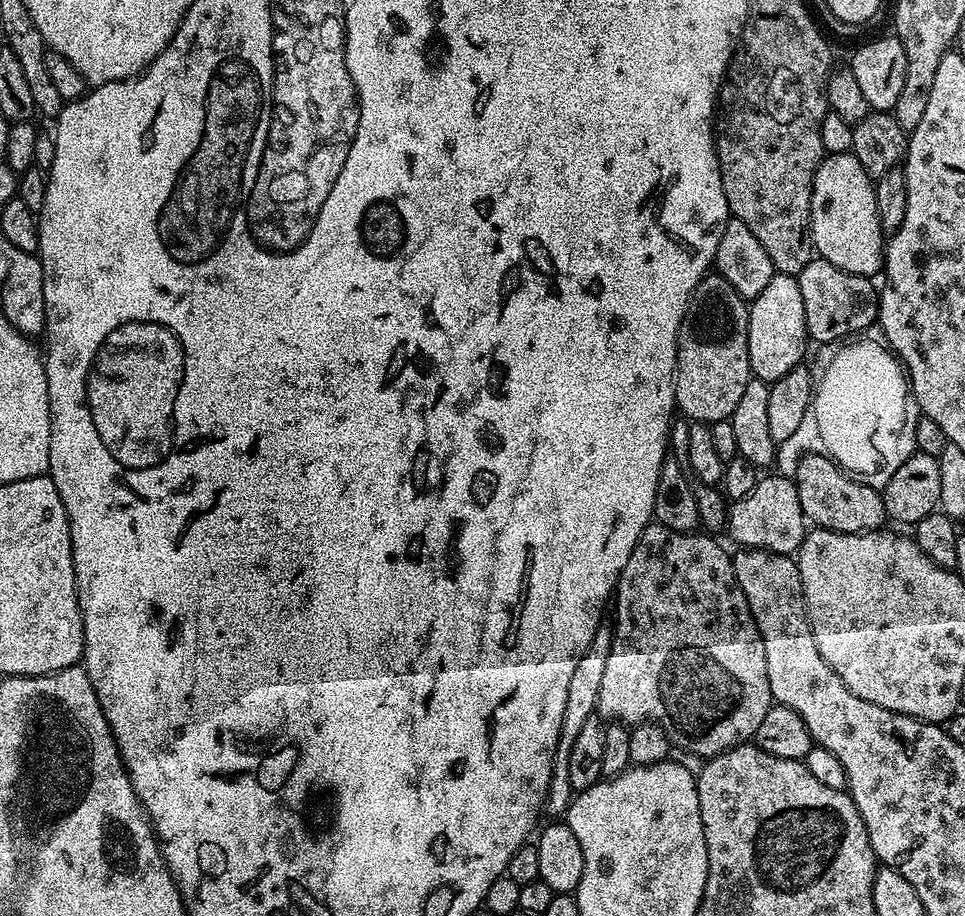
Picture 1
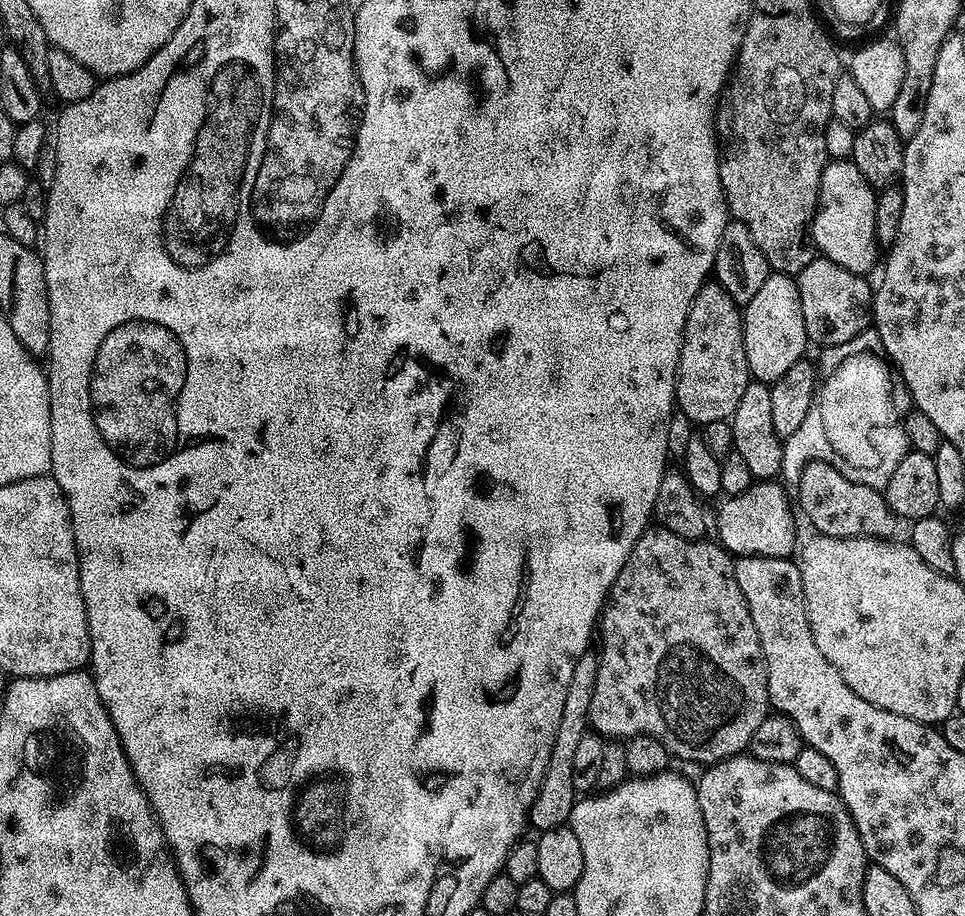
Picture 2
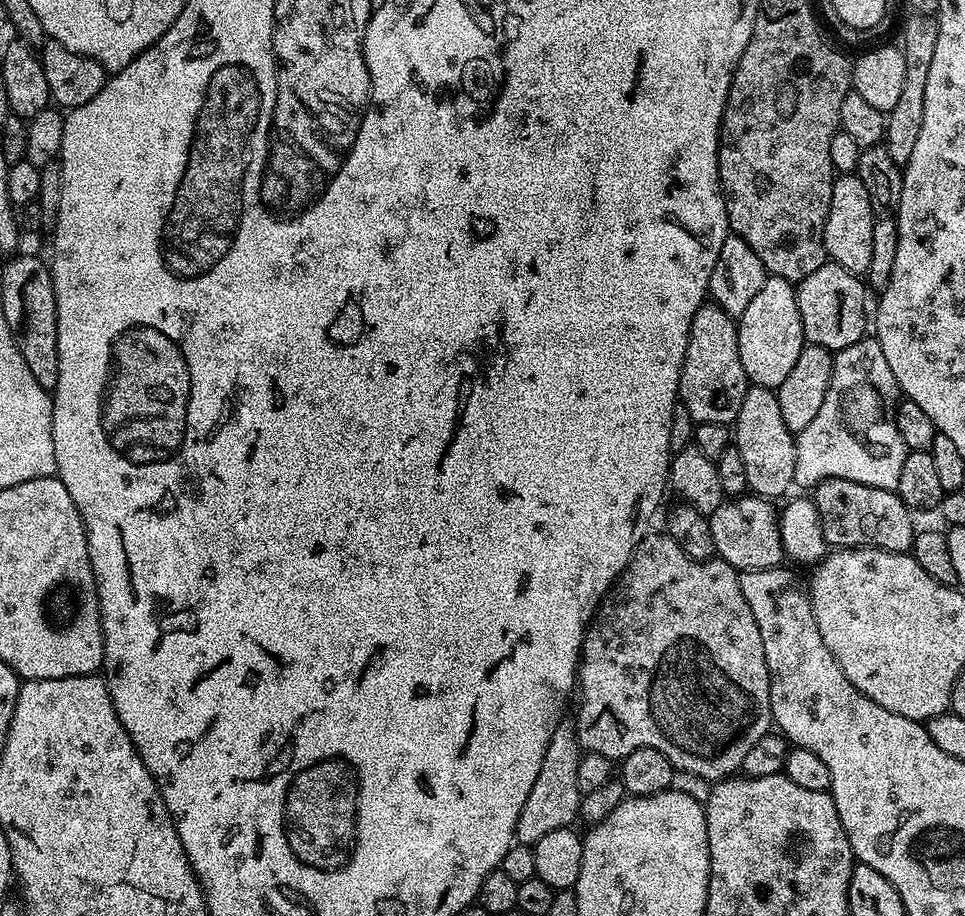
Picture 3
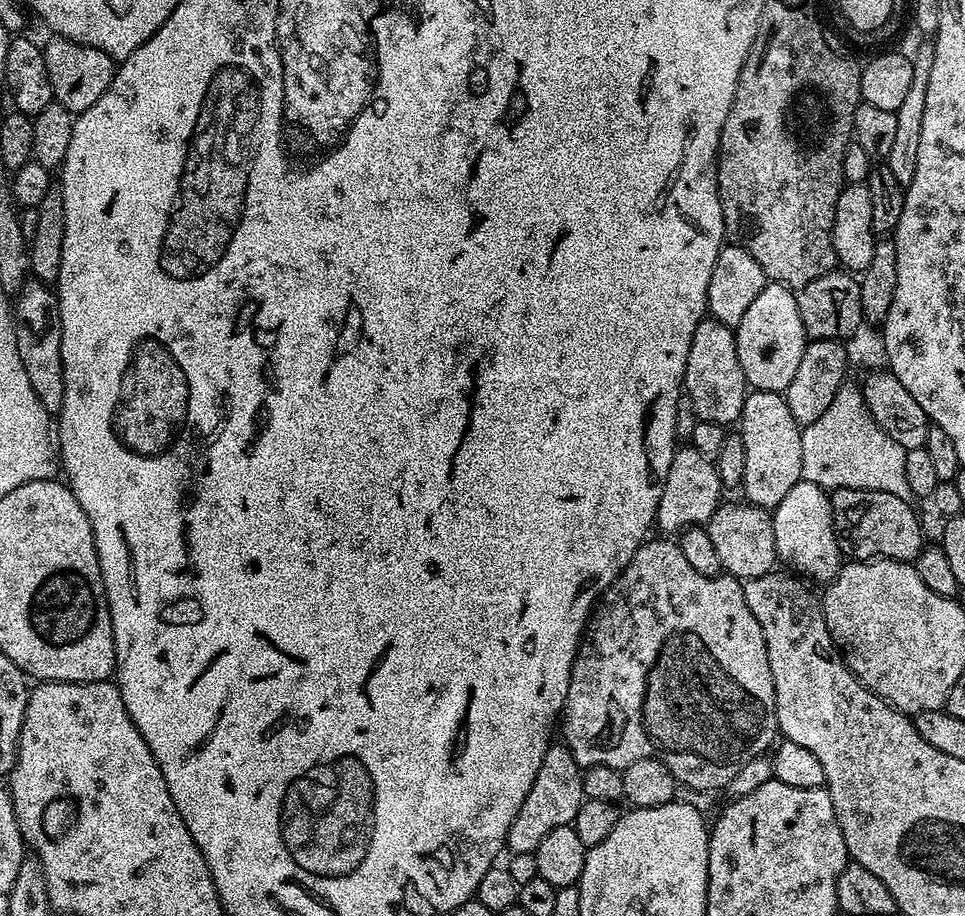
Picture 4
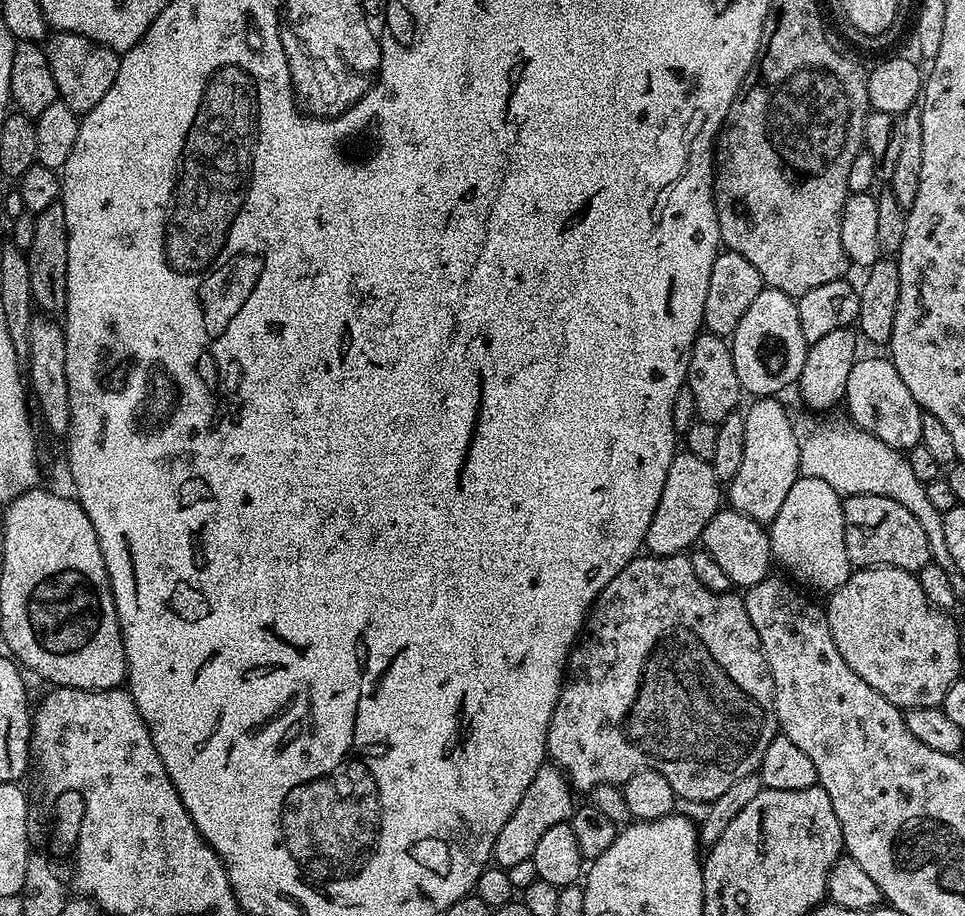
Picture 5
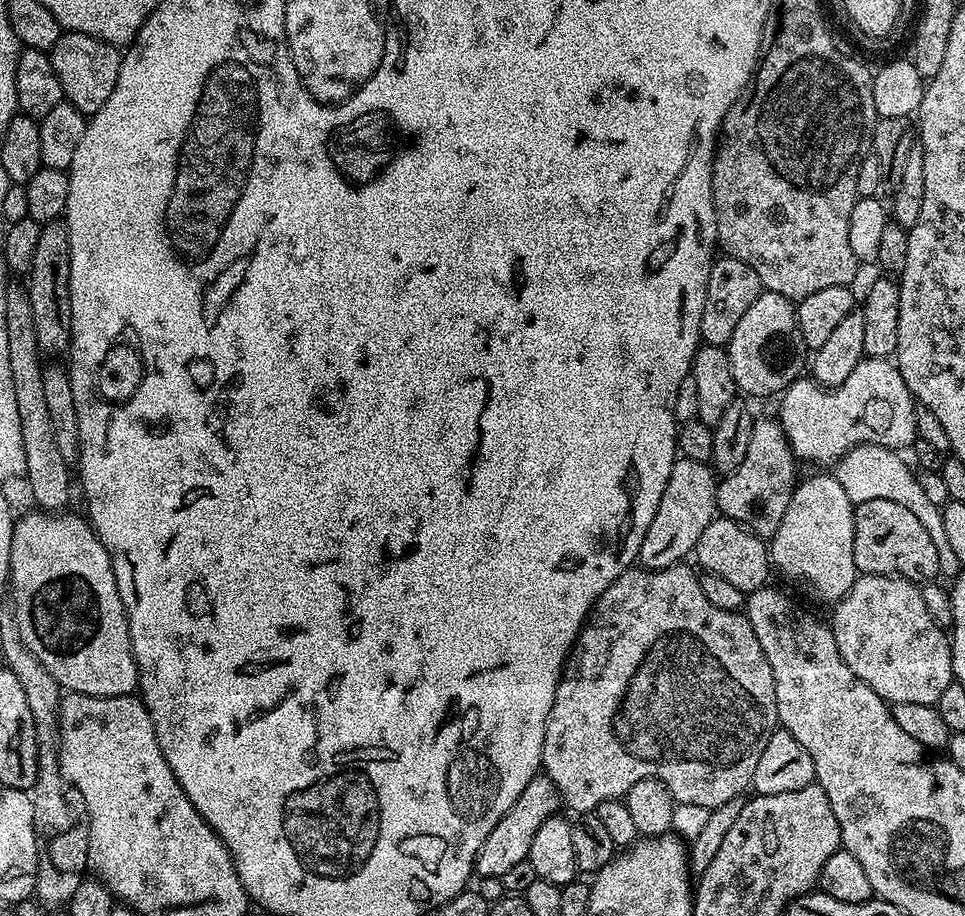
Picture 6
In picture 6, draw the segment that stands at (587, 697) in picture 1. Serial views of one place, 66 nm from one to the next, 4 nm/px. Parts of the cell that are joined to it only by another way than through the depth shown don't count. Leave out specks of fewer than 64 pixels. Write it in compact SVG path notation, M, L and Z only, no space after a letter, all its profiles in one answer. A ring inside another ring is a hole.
M536 775L530 782L530 786L526 786L526 790L518 794L518 802L514 802L514 806L506 810L502 822L498 822L494 830L490 830L486 842L482 842L482 850L478 850L476 855L475 875L480 878L486 876L500 878L517 862L527 860L530 846L534 843L534 834L538 834L542 822L546 822L546 818L557 815L561 811L560 808L562 808L560 791L556 789L554 782L546 775Z

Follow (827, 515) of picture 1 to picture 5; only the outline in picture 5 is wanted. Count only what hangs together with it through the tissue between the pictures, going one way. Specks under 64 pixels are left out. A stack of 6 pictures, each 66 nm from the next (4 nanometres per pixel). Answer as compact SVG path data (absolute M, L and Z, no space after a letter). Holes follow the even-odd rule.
M878 494L843 497L846 554L853 569L901 568L919 574L922 566L932 563L930 541L918 518L906 510L906 506L894 502L894 498L882 498Z

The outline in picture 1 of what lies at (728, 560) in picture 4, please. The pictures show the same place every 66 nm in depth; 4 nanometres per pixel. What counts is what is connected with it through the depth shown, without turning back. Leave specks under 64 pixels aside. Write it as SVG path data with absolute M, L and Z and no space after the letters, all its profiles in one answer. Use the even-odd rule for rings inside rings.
M779 474L761 475L746 498L731 501L726 512L726 532L740 543L741 549L761 548L783 556L799 552L806 535L806 521L798 502L795 479Z

